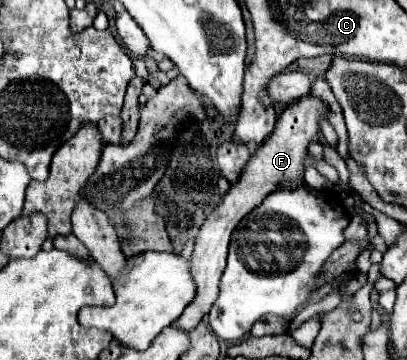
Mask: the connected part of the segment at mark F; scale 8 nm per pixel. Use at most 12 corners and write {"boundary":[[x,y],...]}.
{"boundary":[[305,96],[277,118],[239,182],[201,226],[191,332],[217,300],[229,236],[279,182],[301,184],[327,106]]}

